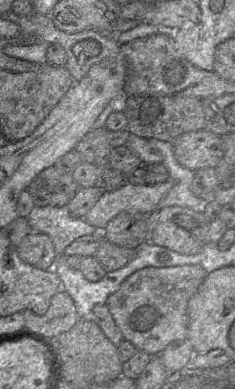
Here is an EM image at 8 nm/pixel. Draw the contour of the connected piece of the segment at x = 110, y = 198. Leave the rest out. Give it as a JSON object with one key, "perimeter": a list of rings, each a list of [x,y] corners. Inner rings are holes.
{"perimeter":[[[168,180],[153,186],[125,183],[112,192],[105,192],[85,216],[85,220],[98,231],[123,211],[148,215],[157,209],[159,202],[175,185]]]}

